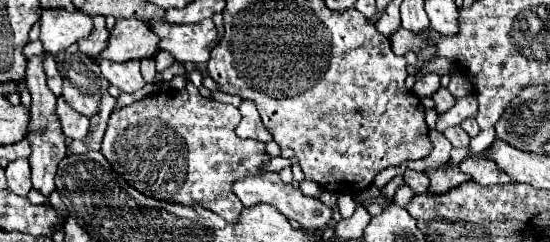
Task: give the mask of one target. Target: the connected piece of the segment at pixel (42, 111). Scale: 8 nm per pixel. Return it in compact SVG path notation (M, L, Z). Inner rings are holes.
M34 56L28 60L26 68L26 88L32 94L32 106L30 106L30 144L32 144L32 154L30 154L30 168L32 168L32 186L46 198L56 190L54 176L58 162L66 156L66 144L64 144L64 134L60 130L60 122L56 118L56 96L50 92L46 86L46 74L42 70L42 56Z

